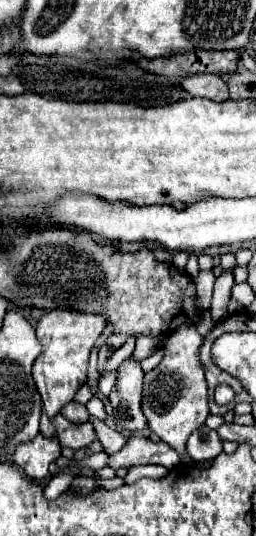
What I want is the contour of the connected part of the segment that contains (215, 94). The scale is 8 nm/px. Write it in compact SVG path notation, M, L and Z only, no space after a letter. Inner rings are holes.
M196 74L192 78L182 78L180 86L198 98L208 98L216 102L228 100L228 86L222 80L222 76L216 74Z

